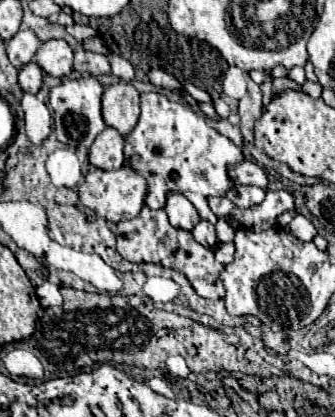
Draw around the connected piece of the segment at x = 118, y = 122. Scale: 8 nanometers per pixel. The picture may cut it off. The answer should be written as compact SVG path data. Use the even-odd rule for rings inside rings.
M117 82L103 92L103 120L123 136L131 132L139 120L139 92L131 82Z

